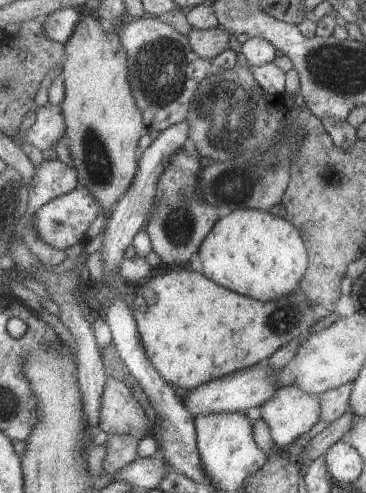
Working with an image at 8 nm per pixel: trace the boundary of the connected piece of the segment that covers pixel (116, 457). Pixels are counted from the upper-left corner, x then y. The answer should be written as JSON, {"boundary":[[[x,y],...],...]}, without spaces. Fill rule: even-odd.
{"boundary":[[[111,434],[109,442],[105,446],[105,452],[107,452],[107,456],[103,458],[101,470],[105,470],[107,474],[113,476],[113,472],[119,472],[125,466],[139,460],[139,438]]]}

